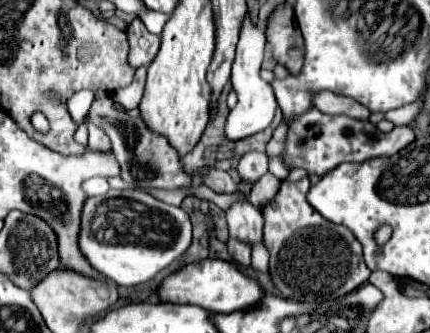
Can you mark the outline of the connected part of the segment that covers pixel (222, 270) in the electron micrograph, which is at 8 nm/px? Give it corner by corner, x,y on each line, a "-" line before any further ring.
204,259
196,263
188,263
176,273
168,275
160,287
158,287
158,299
164,303
190,303
196,307
206,309
208,313
232,313
242,311
260,301
262,289
256,279
246,277
240,269
236,269
232,263
222,259

